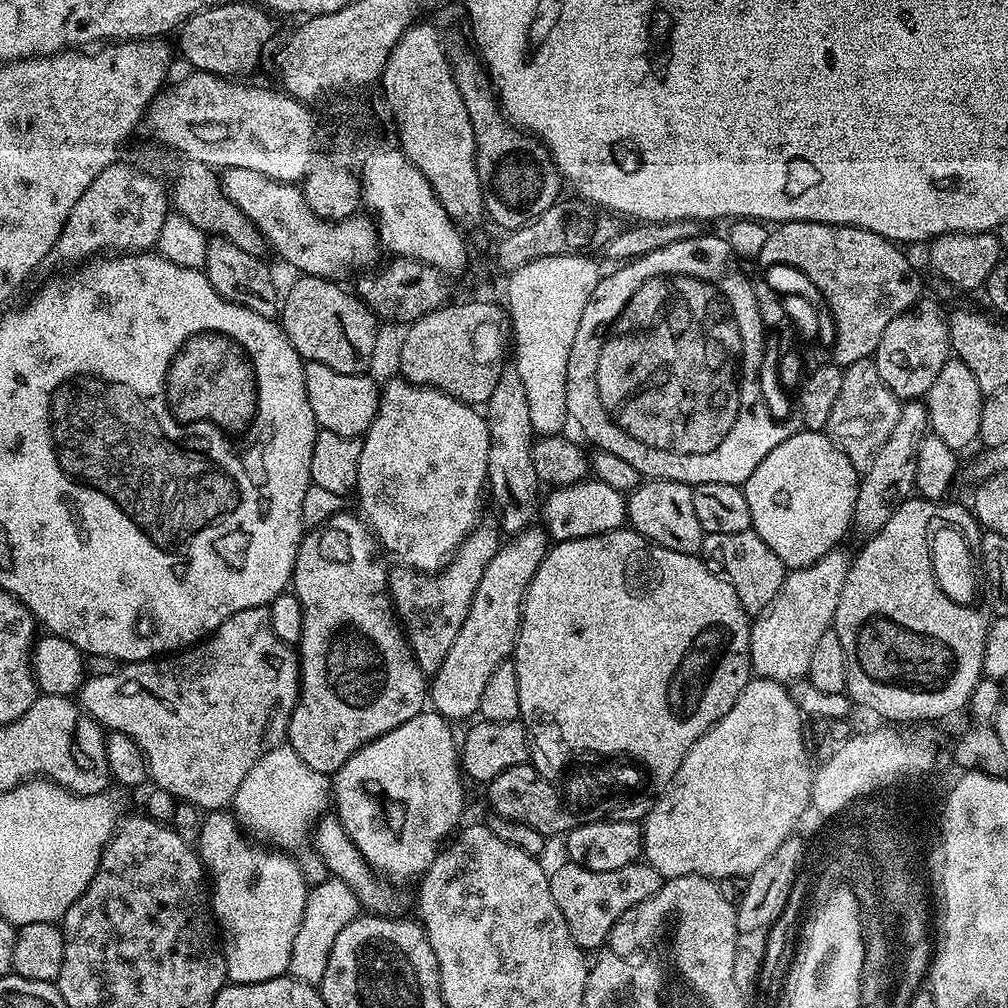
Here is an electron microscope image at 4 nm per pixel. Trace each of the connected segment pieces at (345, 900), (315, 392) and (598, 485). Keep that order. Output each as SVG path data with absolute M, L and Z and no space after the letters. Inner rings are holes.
M315 850L299 853L298 859L311 887L308 890L302 922L294 938L294 950L290 950L288 972L298 980L316 986L319 985L322 974L326 974L326 962L330 962L330 950L334 947L338 934L345 926L350 926L355 916L361 915L362 909L354 890L350 890L350 886L346 886L346 882L342 882L337 876L330 875Z
M305 363L304 381L310 410L314 410L314 418L323 431L363 437L378 414L381 394L378 384L370 377L368 374L338 374L330 370L330 366Z
M589 478L580 484L552 488L549 493L542 500L542 527L553 541L577 540L625 527L628 518L625 493L614 490L614 486L606 486L606 482Z

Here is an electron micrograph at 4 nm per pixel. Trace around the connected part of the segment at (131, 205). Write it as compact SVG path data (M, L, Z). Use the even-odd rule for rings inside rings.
M117 162L106 166L106 170L102 170L102 174L94 178L94 182L90 182L86 194L82 194L82 198L74 202L74 210L70 210L70 218L66 218L66 226L62 226L62 234L52 247L52 256L58 263L76 266L101 254L144 254L155 249L158 234L162 234L162 222L166 222L170 214L169 189L159 179L150 178L139 167L131 168L124 163Z

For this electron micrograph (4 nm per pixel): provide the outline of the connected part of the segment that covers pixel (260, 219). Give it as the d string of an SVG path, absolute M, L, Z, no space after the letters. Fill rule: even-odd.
M225 168L219 173L220 188L226 198L254 222L264 237L265 245L273 248L297 273L305 276L340 278L352 267L368 270L373 267L378 249L378 229L367 215L357 214L345 220L330 221L318 218L306 206L303 191L296 184L266 178L258 170Z

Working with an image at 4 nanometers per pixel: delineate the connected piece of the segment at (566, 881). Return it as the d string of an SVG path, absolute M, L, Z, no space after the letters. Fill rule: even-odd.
M571 862L563 863L551 869L550 894L554 894L554 902L558 902L558 910L562 910L562 918L566 918L574 942L585 950L599 949L607 941L614 922L618 922L626 910L638 906L638 902L651 899L662 883L660 872L646 862L601 872L586 870Z

